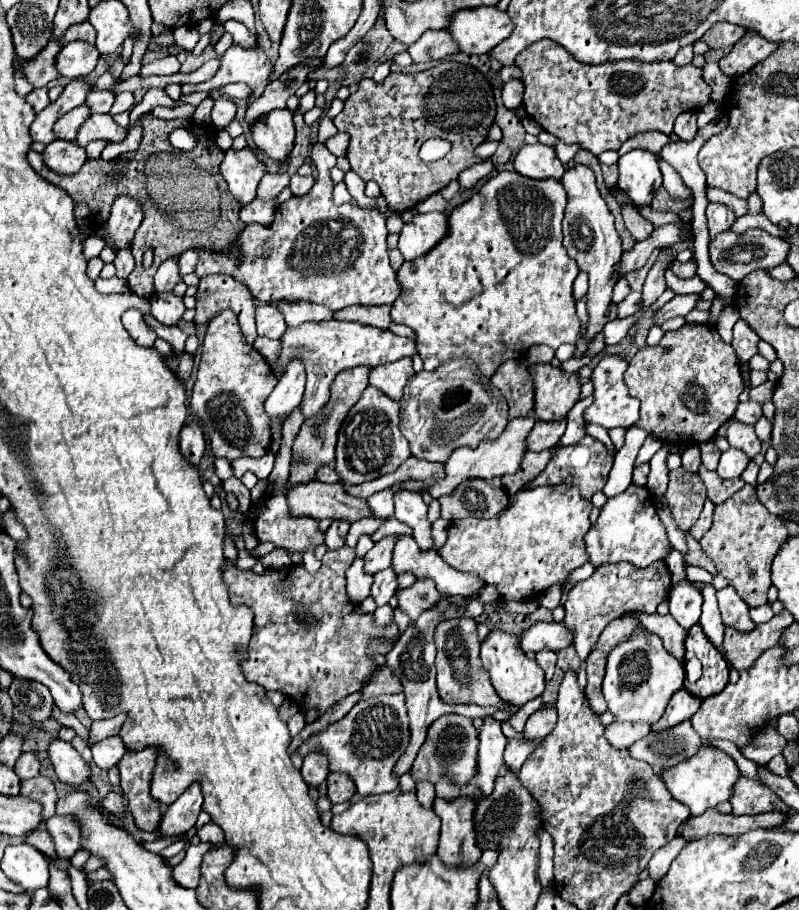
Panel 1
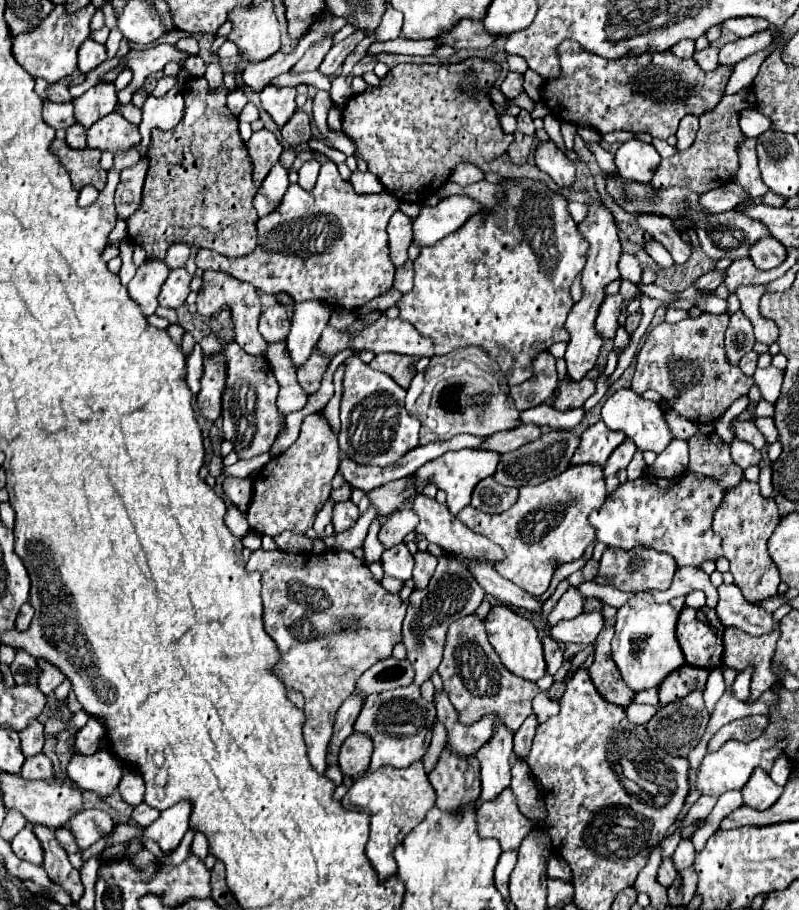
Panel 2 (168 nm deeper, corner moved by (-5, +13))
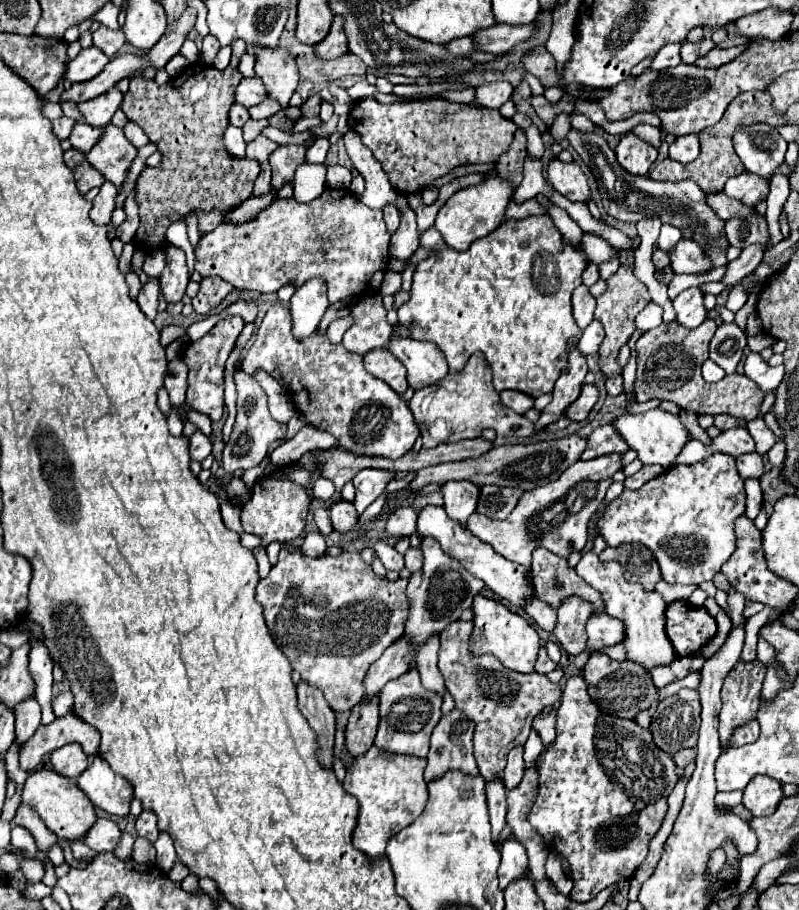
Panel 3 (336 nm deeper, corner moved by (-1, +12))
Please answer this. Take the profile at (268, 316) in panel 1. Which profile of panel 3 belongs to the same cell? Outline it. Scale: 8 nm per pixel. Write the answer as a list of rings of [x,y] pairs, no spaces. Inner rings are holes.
[[[275,303],[265,313],[255,343],[241,361],[241,367],[249,375],[255,369],[265,369],[271,377],[275,377],[281,387],[287,387],[287,391],[293,395],[295,407],[309,419],[309,423],[323,431],[329,431],[339,441],[339,447],[343,447],[345,451],[353,451],[357,455],[381,455],[387,459],[399,459],[413,447],[419,437],[419,427],[411,409],[407,407],[407,401],[403,401],[401,395],[389,389],[389,385],[385,385],[381,379],[365,373],[361,355],[347,351],[343,345],[331,345],[327,335],[319,333],[313,333],[305,341],[295,341],[291,335],[289,307],[281,303]]]

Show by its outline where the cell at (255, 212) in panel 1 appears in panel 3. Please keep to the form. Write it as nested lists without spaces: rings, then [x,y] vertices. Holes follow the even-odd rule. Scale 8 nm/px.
[[[269,189],[269,193],[265,193],[265,195],[261,195],[261,197],[249,197],[247,201],[243,201],[239,207],[235,207],[229,215],[227,215],[227,221],[231,221],[231,223],[245,223],[245,221],[249,221],[249,219],[253,219],[253,217],[257,217],[263,209],[267,209],[273,201],[277,199],[277,189]]]

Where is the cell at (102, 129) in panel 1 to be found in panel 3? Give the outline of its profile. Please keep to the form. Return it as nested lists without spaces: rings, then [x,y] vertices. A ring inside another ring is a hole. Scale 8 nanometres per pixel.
[[[107,125],[101,131],[103,133],[97,139],[97,145],[93,145],[93,149],[85,157],[95,169],[99,169],[105,175],[105,179],[115,183],[119,189],[123,185],[131,161],[137,155],[137,149],[125,137],[125,131],[121,127]]]

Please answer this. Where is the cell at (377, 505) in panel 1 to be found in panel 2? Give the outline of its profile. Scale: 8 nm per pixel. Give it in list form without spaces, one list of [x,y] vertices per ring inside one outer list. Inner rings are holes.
[[[465,448],[459,452],[447,452],[445,456],[439,456],[437,460],[431,460],[429,464],[421,466],[413,474],[413,484],[417,484],[417,490],[421,490],[429,482],[429,476],[433,476],[433,484],[437,488],[445,490],[445,494],[447,494],[447,506],[449,506],[451,514],[457,516],[471,502],[471,494],[473,494],[473,488],[477,486],[477,482],[491,476],[491,472],[497,468],[497,460],[499,460],[497,452],[481,452],[477,448],[475,450]]]

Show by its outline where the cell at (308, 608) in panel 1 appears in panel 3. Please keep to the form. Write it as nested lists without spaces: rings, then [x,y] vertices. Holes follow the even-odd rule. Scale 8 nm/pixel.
[[[281,549],[279,561],[257,585],[257,601],[263,605],[265,623],[273,641],[287,655],[293,671],[297,671],[305,683],[319,689],[329,707],[339,715],[343,711],[351,711],[361,701],[363,677],[369,665],[403,635],[407,617],[405,589],[405,579],[391,583],[385,577],[377,577],[373,569],[361,561],[359,553],[341,553],[337,557],[325,553],[321,557],[307,557],[301,549],[295,553]]]

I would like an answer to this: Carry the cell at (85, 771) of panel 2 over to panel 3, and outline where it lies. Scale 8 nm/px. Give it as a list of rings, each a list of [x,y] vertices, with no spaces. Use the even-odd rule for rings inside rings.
[[[95,755],[91,765],[77,777],[77,785],[95,807],[111,815],[129,815],[133,787],[125,777],[113,773],[99,755]]]

